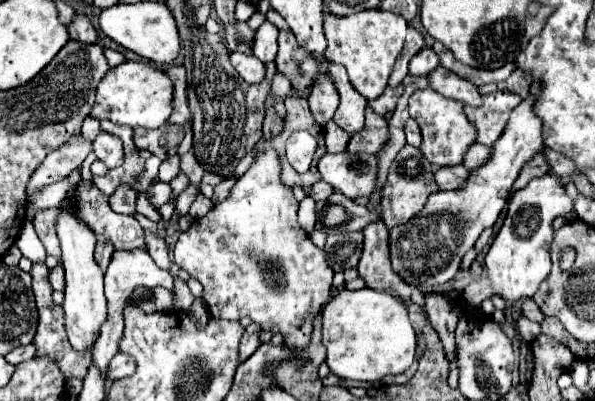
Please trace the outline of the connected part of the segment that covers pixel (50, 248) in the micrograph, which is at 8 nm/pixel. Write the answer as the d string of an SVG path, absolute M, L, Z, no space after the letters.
M58 208L40 210L32 224L34 224L36 234L42 240L46 252L60 258L60 242L56 238L56 216L58 216Z

